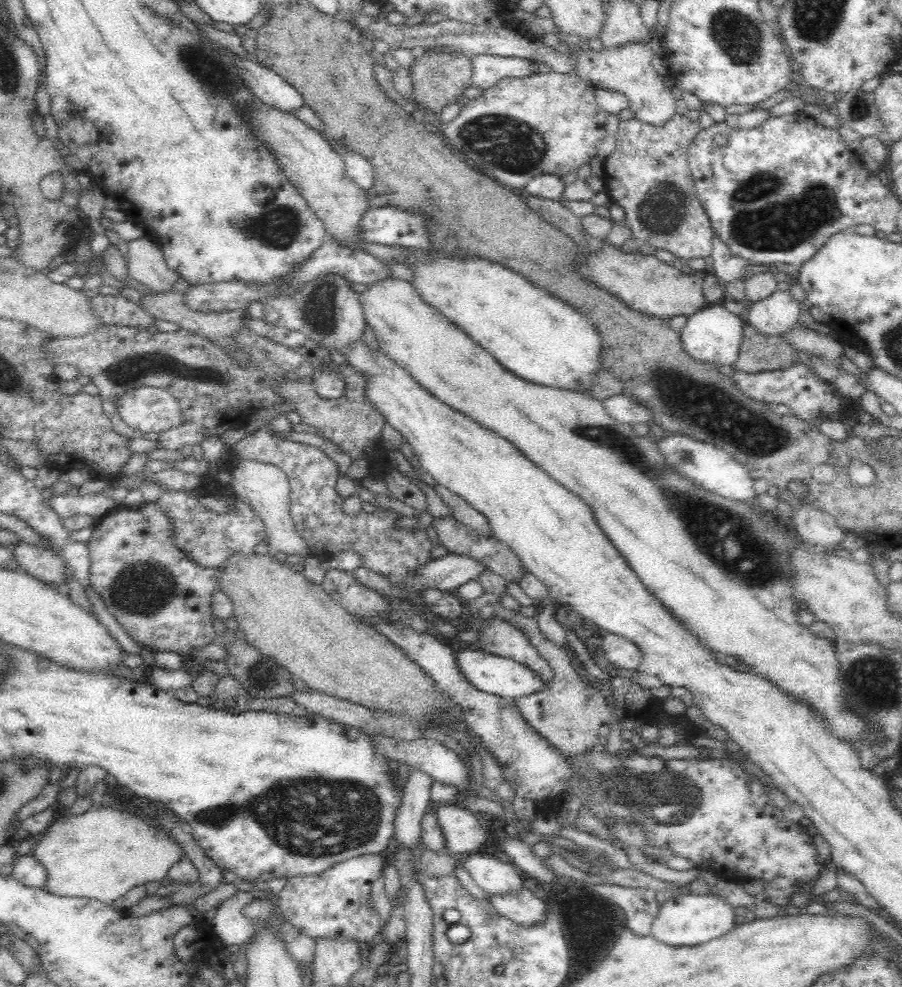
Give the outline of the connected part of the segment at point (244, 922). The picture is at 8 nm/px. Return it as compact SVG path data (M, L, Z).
M237 890L230 898L226 898L216 907L210 926L225 950L238 948L251 939L252 934L256 932L254 923L242 915L242 908L248 902L252 902L252 895L248 891Z

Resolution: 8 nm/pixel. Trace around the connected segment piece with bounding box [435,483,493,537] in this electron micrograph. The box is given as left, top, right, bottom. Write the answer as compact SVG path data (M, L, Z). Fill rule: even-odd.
M439 483L436 484L435 490L440 494L444 503L452 509L453 516L462 524L470 527L480 535L492 536L493 530L490 528L488 519L484 518L484 515L468 505L460 496L454 495L448 491L448 488Z

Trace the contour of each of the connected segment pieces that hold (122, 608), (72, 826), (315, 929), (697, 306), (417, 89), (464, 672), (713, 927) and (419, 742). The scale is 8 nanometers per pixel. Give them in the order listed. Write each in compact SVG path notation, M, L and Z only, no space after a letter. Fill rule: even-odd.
M156 502L140 508L121 506L92 523L93 532L87 545L90 557L88 583L100 595L106 608L122 625L122 628L138 644L150 646L156 651L194 656L194 651L218 642L214 629L216 616L212 610L212 593L219 590L220 571L196 564L186 556L173 537L173 522Z
M106 805L99 809L90 808L77 816L55 819L44 833L36 837L32 850L32 855L40 861L46 874L42 889L56 896L91 898L108 905L112 905L135 886L162 881L168 869L184 856L179 844L160 826L157 827L138 815Z
M364 854L336 863L320 874L289 878L278 893L278 905L284 923L290 923L300 934L315 941L342 935L369 947L380 928L380 916L366 904L370 886L380 876L382 866L386 866L386 859L381 855Z
M607 246L600 252L585 254L586 260L579 272L594 285L611 293L622 303L645 315L669 320L673 316L686 316L707 306L704 297L703 280L679 266L664 264L654 256L638 253L626 254L616 246Z
M421 51L417 61L409 70L413 80L413 99L415 108L430 110L439 114L450 103L463 97L463 92L471 85L472 62L468 55L452 51L451 53L436 53L436 51Z
M461 649L454 652L454 659L456 659L456 667L460 668L460 675L472 684L472 687L476 687L476 689L486 694L514 699L520 696L532 695L546 686L544 681L536 678L534 671L503 656L488 654L484 651Z
M682 892L660 904L658 914L651 926L651 935L656 940L672 946L691 947L720 938L734 927L734 907L722 896L713 893L699 895Z
M370 735L369 740L373 744L374 749L382 754L387 761L397 761L410 766L410 770L420 770L430 776L434 781L458 788L467 789L469 771L466 769L464 762L460 760L458 754L452 749L447 748L443 743L439 743L435 739L421 737L412 741L392 739L384 735Z

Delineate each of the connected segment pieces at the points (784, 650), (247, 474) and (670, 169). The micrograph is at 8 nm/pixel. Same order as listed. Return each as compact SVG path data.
M398 279L382 280L382 282L366 288L366 292L360 294L359 301L363 308L365 321L372 327L378 340L379 348L388 355L388 358L392 359L404 370L407 370L416 382L419 382L438 400L469 416L484 428L493 430L497 435L511 442L541 471L548 473L551 479L554 479L560 486L566 487L568 491L572 492L572 495L578 496L588 505L592 509L592 515L594 515L594 519L596 519L596 523L598 523L602 533L608 537L608 540L612 542L616 550L620 552L620 555L626 559L626 564L636 573L636 577L642 581L642 585L648 589L648 593L652 593L664 605L664 608L668 609L676 617L678 623L682 623L692 635L696 635L698 642L702 643L704 647L708 647L714 654L722 652L722 654L740 659L740 663L746 667L748 673L772 682L776 687L782 689L783 694L806 704L815 712L815 715L821 716L821 720L823 720L833 738L852 743L856 751L859 752L859 744L864 741L868 741L868 747L879 747L881 745L882 736L884 736L882 727L876 727L874 723L864 719L864 716L854 713L850 709L850 705L848 705L848 693L846 693L840 680L840 661L836 656L835 642L816 636L813 632L810 632L809 627L800 624L798 620L797 610L802 606L793 597L793 576L795 574L793 574L793 566L791 566L789 560L794 539L792 539L790 527L778 525L776 520L771 518L759 505L752 506L755 502L724 498L694 484L692 480L688 480L679 472L668 468L665 456L659 451L654 440L650 439L649 436L640 436L629 424L614 420L606 412L601 401L594 398L590 393L542 386L512 374L512 372L502 367L486 350L476 345L461 328L450 322L438 309L424 302L411 282Z
M238 458L231 466L233 481L230 484L232 494L241 502L250 505L252 511L262 519L269 546L268 555L274 557L277 552L284 552L293 559L302 559L311 554L309 546L295 529L295 522L290 514L288 477L277 466L254 460Z
M675 113L675 115L662 126L652 126L641 120L619 119L617 139L614 151L603 160L603 172L608 176L604 178L606 192L611 202L621 206L626 213L622 221L624 227L630 229L633 239L639 245L646 244L656 250L668 251L682 259L685 263L688 260L701 258L706 259L712 254L713 229L709 217L699 199L695 180L689 167L688 149L692 141L703 128L699 121L693 121L687 115Z

